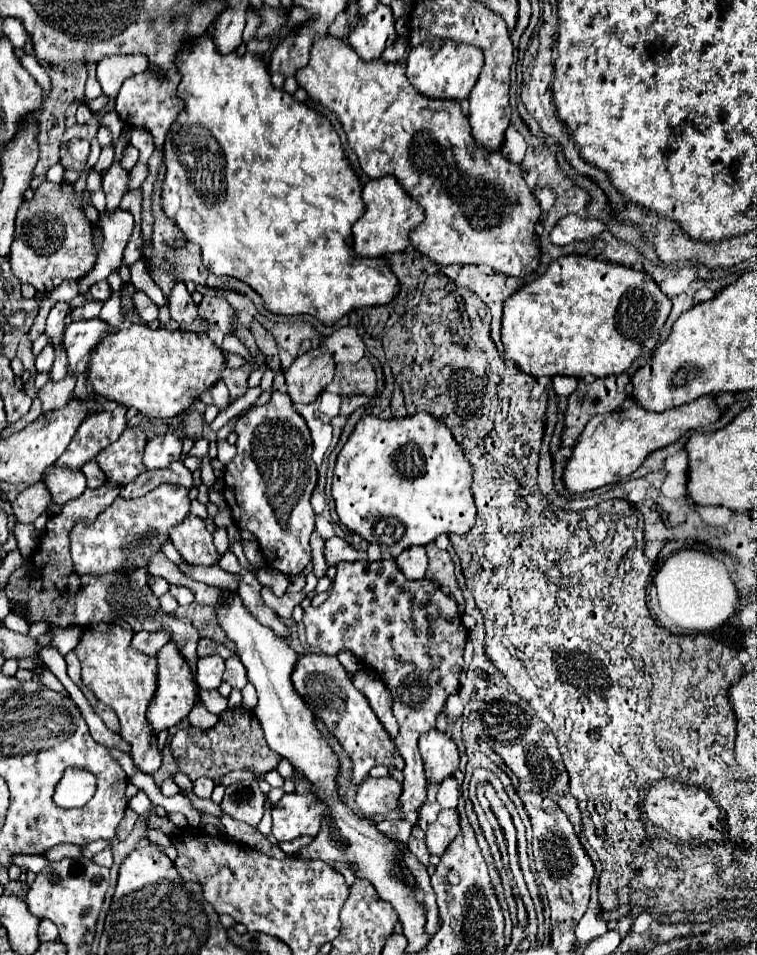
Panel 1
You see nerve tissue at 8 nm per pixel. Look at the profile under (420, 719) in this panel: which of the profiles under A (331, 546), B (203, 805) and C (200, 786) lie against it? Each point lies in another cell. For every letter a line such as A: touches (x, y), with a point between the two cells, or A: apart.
A: touches (351, 561)
B: apart
C: apart

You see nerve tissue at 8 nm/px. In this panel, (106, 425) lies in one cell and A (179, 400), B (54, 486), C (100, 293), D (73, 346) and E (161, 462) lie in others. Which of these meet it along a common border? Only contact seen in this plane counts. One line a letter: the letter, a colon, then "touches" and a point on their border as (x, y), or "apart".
A: touches (119, 404)
B: touches (67, 467)
C: apart
D: apart
E: apart

